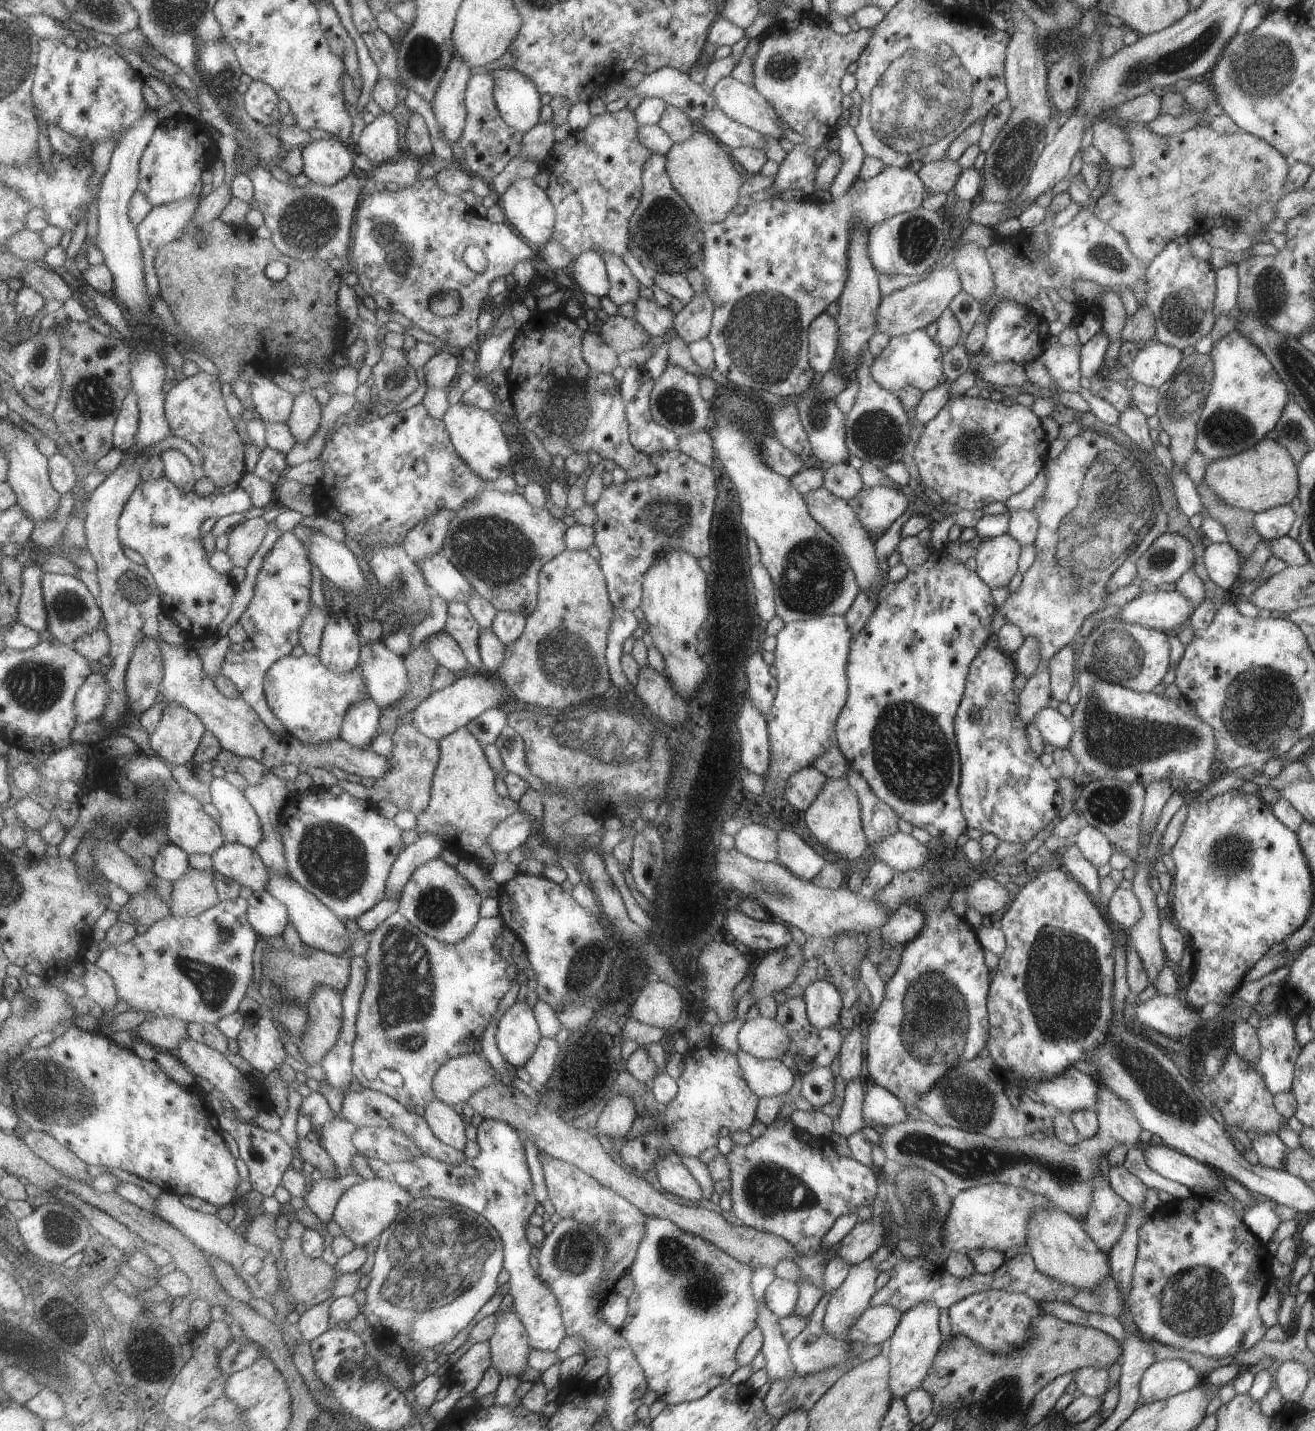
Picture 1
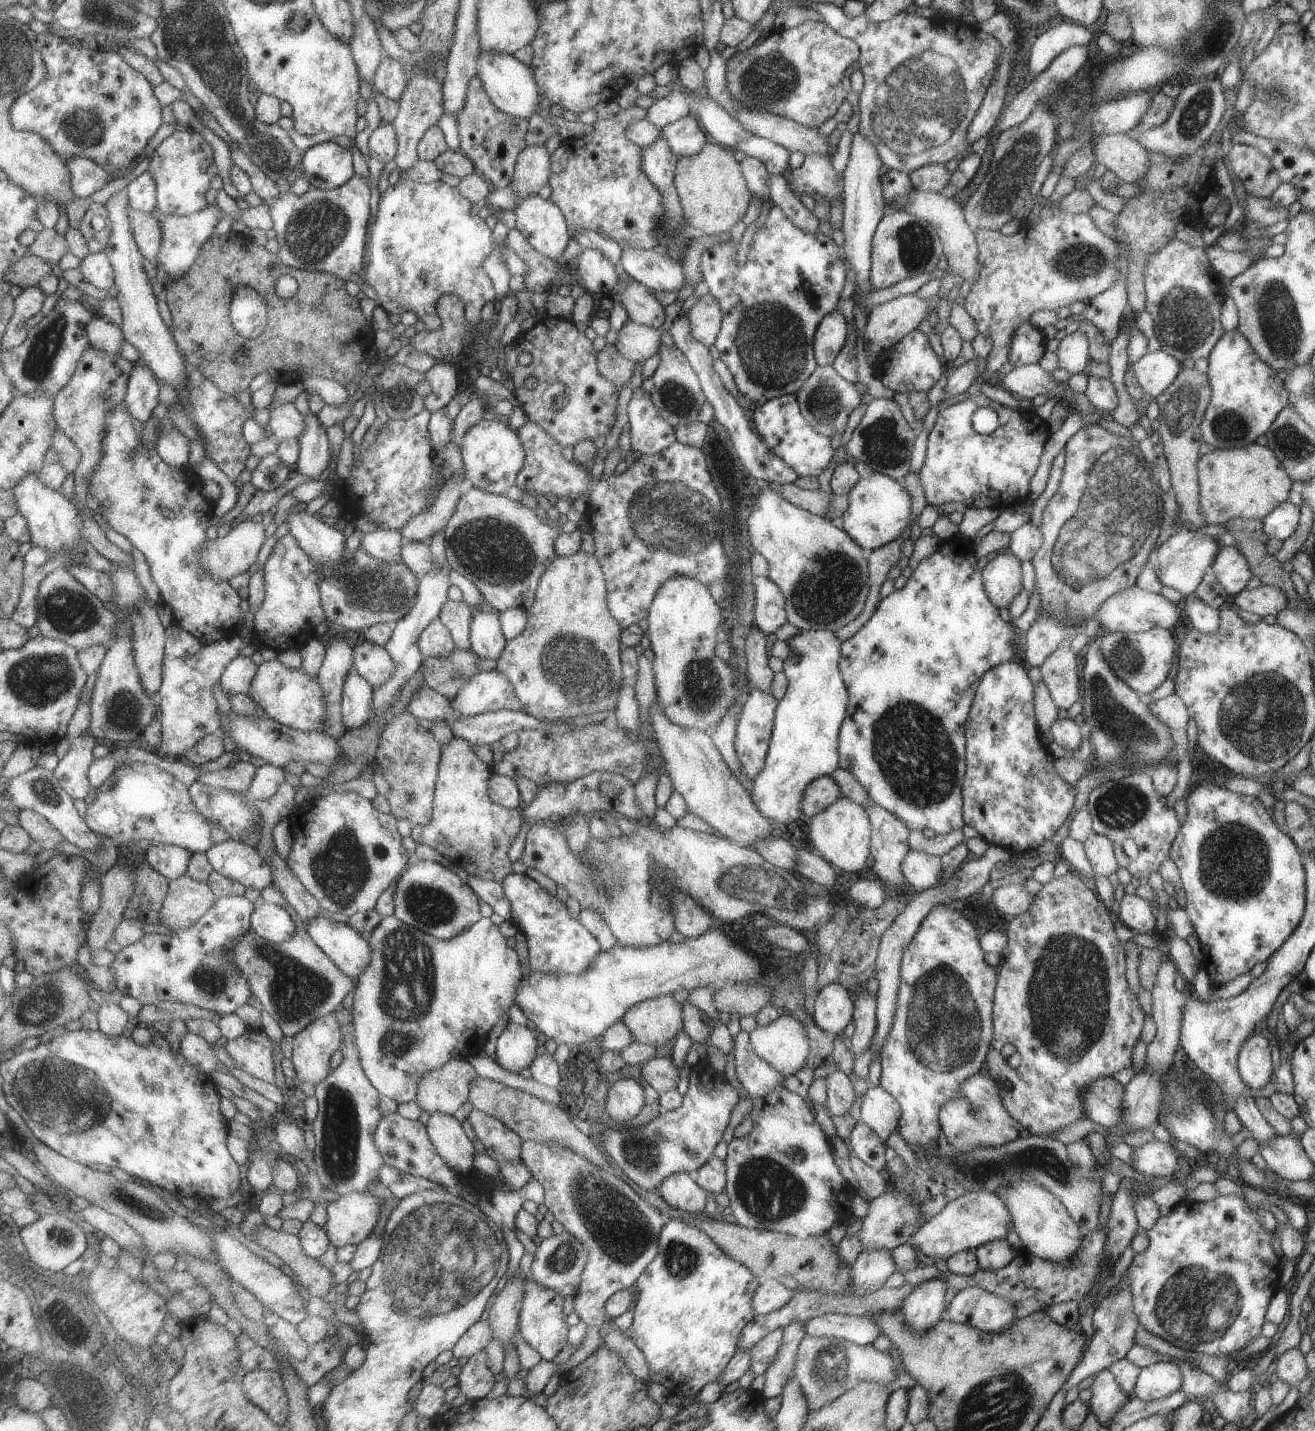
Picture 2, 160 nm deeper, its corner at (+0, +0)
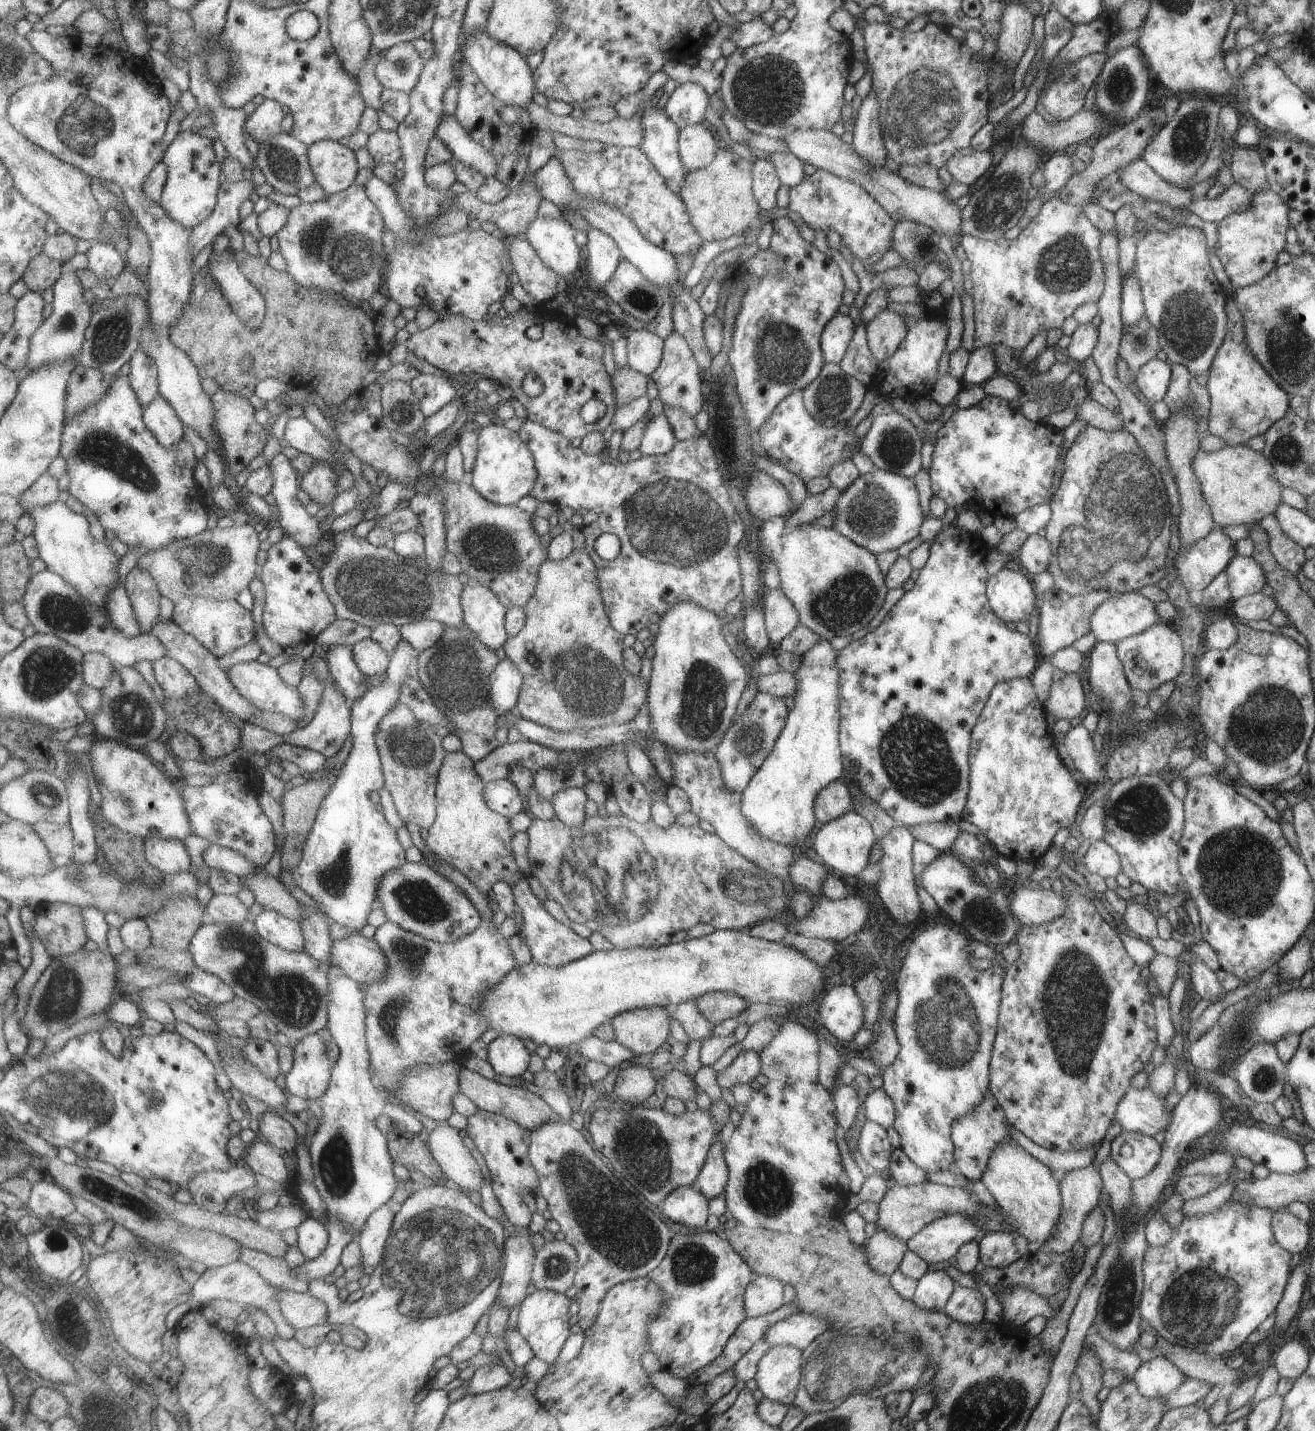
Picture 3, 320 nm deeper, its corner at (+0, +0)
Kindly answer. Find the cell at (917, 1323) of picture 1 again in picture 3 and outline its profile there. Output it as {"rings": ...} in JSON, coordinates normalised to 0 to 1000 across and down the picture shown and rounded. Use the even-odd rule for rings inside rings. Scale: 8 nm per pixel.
{"rings":[[[718,887],[705,889],[697,894],[693,910],[702,915],[716,917],[725,899],[725,894]]]}

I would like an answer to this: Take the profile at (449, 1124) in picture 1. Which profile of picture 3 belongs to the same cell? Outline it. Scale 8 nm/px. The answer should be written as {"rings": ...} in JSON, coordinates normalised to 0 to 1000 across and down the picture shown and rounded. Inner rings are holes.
{"rings":[[[340,784],[331,788],[326,793],[326,802],[329,809],[338,819],[338,821],[351,832],[361,832],[366,833],[367,830],[367,819],[366,819],[366,810],[362,804],[358,804],[349,790]]]}

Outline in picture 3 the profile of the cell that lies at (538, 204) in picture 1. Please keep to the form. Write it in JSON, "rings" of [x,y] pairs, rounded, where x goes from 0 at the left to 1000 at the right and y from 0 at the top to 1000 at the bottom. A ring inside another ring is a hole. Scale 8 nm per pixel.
{"rings":[[[427,150],[422,152],[407,151],[402,155],[399,166],[411,183],[428,193],[430,197],[434,197],[437,190],[443,188],[443,180],[437,169],[437,162]]]}

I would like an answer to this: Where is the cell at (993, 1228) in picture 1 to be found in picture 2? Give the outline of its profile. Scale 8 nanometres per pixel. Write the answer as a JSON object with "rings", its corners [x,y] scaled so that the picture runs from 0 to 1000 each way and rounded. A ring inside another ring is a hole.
{"rings":[[[734,834],[719,841],[713,848],[709,850],[693,863],[690,869],[708,880],[719,881],[724,876],[740,874],[743,870],[757,866],[764,866],[766,859],[769,857],[767,846],[757,834]]]}

